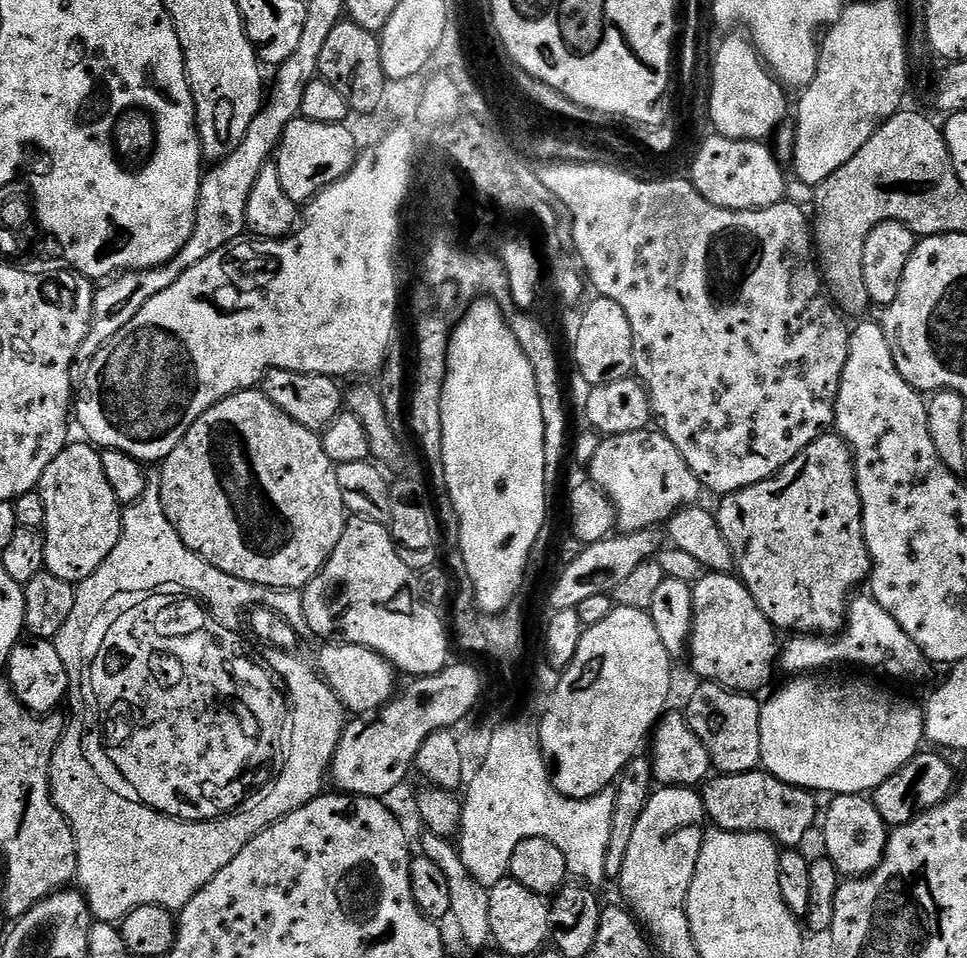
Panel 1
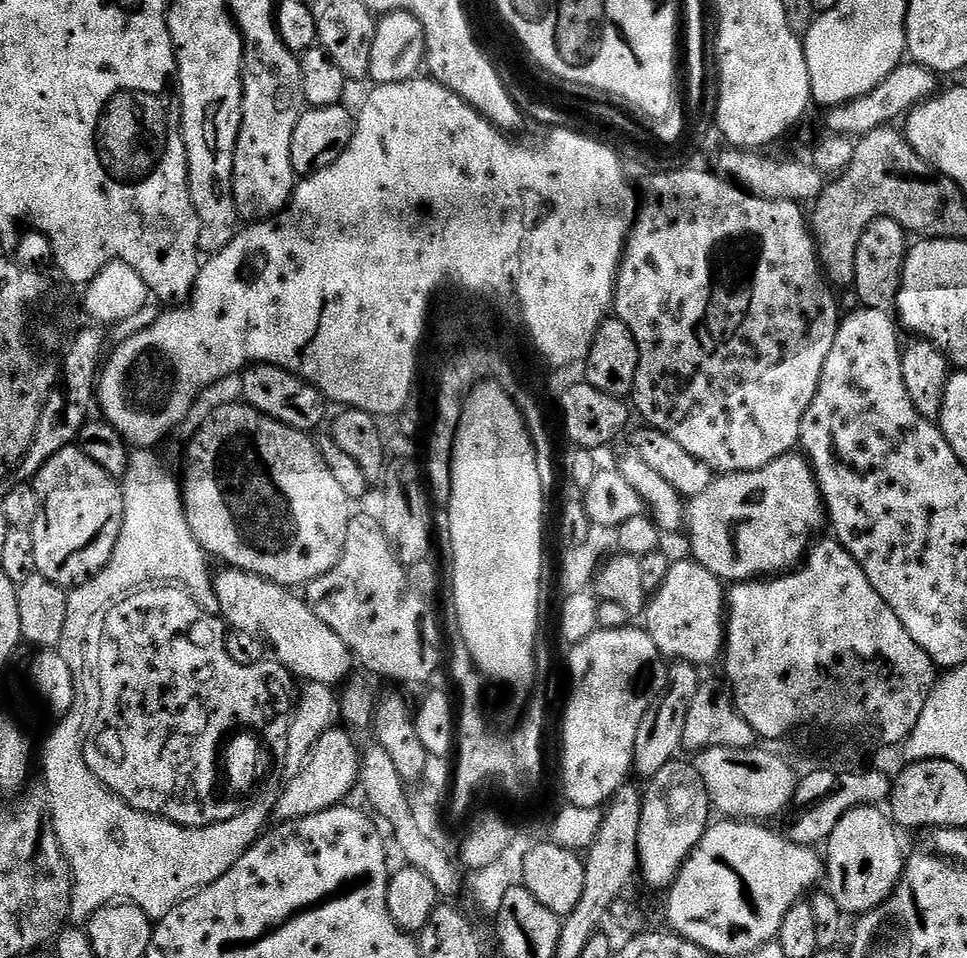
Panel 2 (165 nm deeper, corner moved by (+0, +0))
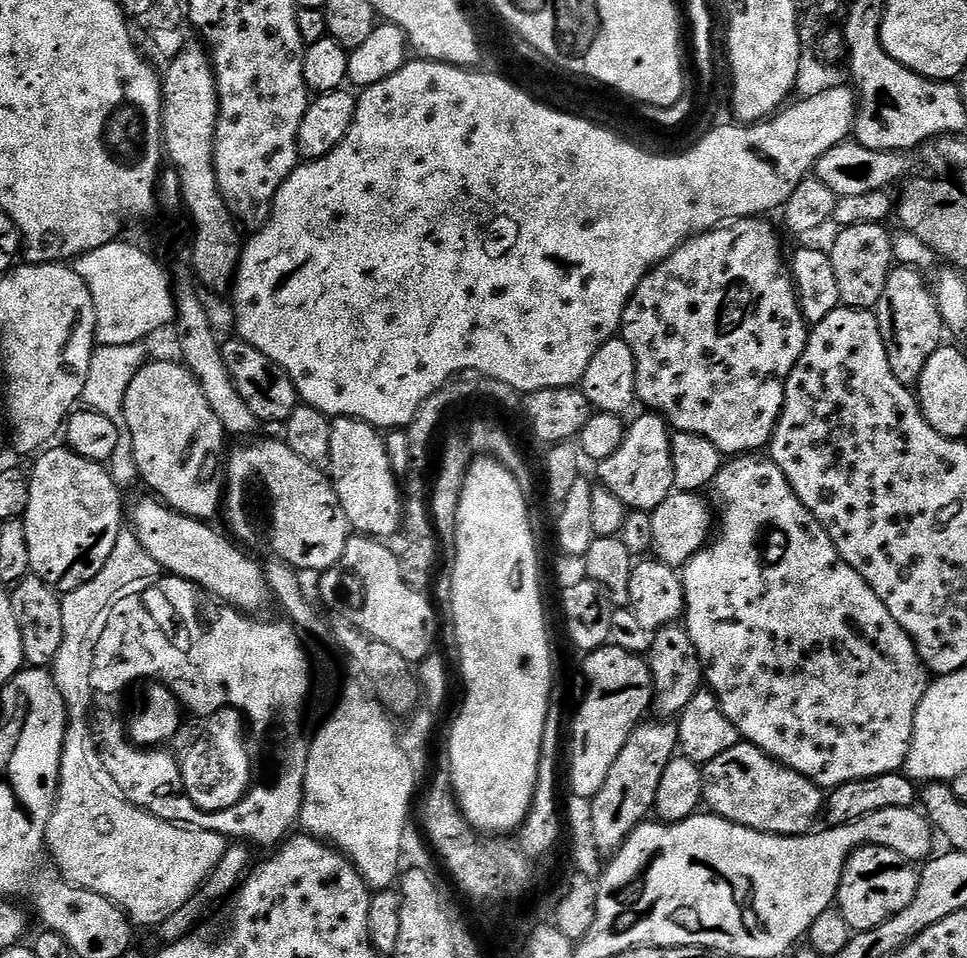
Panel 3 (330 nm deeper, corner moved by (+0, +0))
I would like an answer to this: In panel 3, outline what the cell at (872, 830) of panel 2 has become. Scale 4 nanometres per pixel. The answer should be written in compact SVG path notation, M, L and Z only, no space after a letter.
M882 846L860 848L853 852L844 867L836 895L838 910L853 933L869 932L871 928L882 926L882 922L894 918L898 910L906 910L906 906L910 906L916 893L917 879L917 869L894 854L894 850L886 850Z

